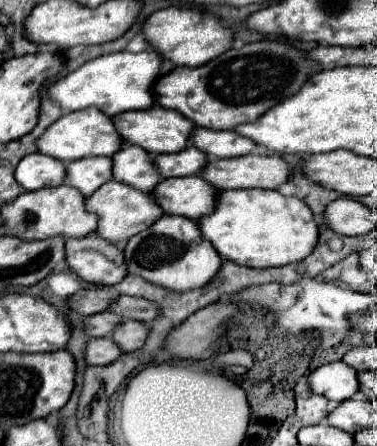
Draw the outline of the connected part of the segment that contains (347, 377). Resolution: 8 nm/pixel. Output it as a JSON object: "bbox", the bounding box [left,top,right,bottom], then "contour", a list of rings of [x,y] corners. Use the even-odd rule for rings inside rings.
{"bbox":[309,361,359,401],"contour":[[[341,361],[321,365],[309,373],[309,389],[315,395],[323,395],[331,401],[345,401],[351,399],[359,391],[359,381],[355,369],[343,365]]]}

